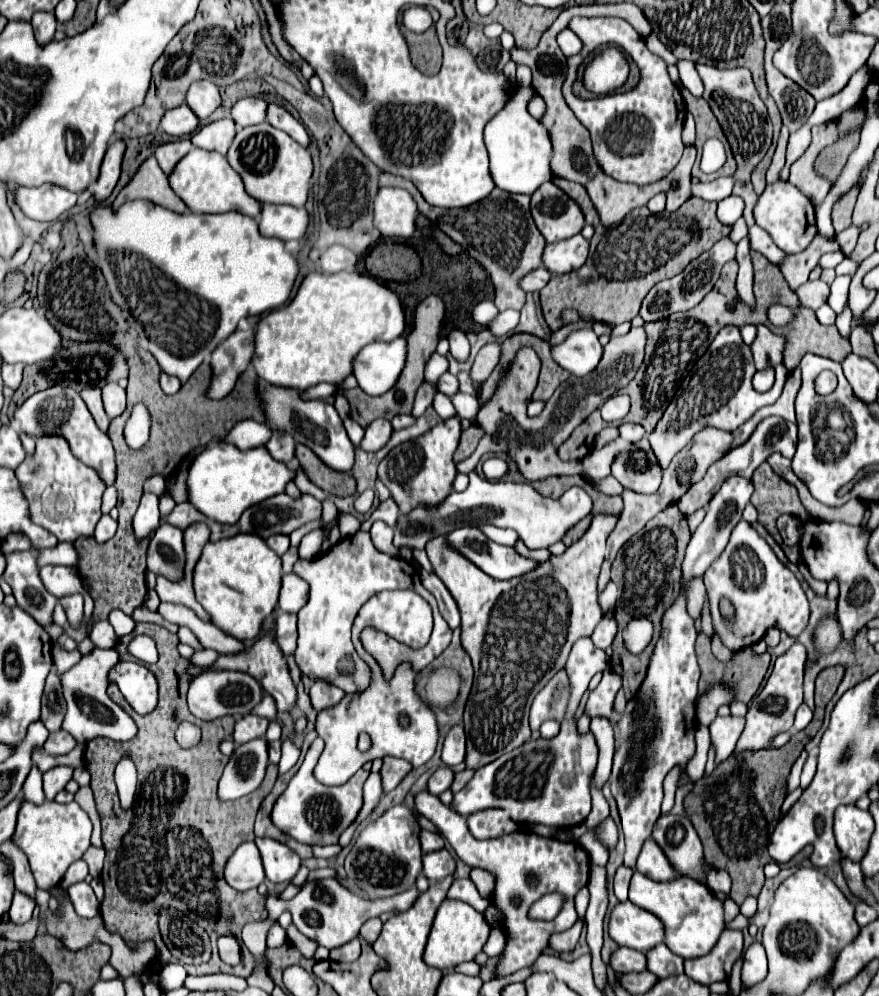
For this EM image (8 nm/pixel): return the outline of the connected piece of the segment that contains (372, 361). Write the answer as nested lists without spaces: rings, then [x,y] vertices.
[[[406,338],[384,344],[368,344],[368,348],[360,350],[360,356],[356,356],[354,376],[358,386],[370,396],[386,394],[400,378],[406,366],[406,354]]]

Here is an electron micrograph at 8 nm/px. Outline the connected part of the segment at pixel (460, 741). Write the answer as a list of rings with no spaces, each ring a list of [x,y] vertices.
[[[454,726],[444,740],[442,762],[446,766],[458,766],[464,762],[464,758],[466,758],[466,734],[462,726]]]

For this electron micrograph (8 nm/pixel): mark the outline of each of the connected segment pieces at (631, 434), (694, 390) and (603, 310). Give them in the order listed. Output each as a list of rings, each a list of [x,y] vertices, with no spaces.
[[[620,424],[620,436],[622,440],[636,444],[646,436],[646,430],[640,424]]]
[[[724,326],[716,340],[710,344],[708,352],[694,364],[692,372],[682,380],[680,390],[676,392],[674,400],[666,408],[664,416],[656,424],[654,432],[648,434],[652,450],[656,452],[660,466],[666,468],[676,452],[680,452],[692,439],[696,432],[706,426],[716,426],[720,430],[736,430],[746,420],[750,420],[762,406],[774,404],[782,392],[788,377],[788,370],[783,364],[776,366],[776,382],[774,386],[760,394],[752,388],[754,376],[754,358],[748,344],[742,342],[738,326]]]
[[[554,176],[552,182],[568,196],[572,196],[584,210],[586,222],[596,228],[590,240],[590,256],[580,272],[570,272],[562,276],[552,276],[548,286],[540,292],[542,310],[548,326],[558,330],[562,326],[562,310],[572,308],[582,318],[600,320],[606,324],[622,324],[638,316],[640,304],[648,290],[664,278],[680,274],[694,258],[710,250],[720,238],[730,234],[730,226],[716,218],[716,202],[706,202],[702,198],[686,200],[676,212],[650,214],[646,206],[632,210],[620,224],[604,226],[598,218],[592,200],[586,196],[586,188]]]

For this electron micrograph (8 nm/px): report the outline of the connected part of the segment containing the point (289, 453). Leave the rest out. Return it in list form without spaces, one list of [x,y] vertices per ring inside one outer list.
[[[274,432],[272,434],[272,438],[268,440],[268,444],[266,444],[266,448],[268,448],[268,452],[272,452],[272,456],[276,458],[276,460],[280,460],[280,462],[286,462],[286,464],[292,464],[292,462],[296,462],[296,442],[292,440],[292,436],[288,436],[288,434],[278,434],[278,432]]]

